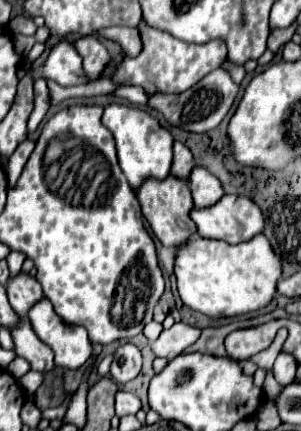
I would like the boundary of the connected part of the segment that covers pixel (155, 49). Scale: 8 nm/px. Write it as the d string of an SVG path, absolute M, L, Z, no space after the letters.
M144 20L136 26L142 40L142 52L132 58L124 52L120 62L110 60L100 74L100 78L110 78L112 82L120 86L142 86L148 96L154 94L180 94L188 88L192 88L200 78L210 74L212 70L220 68L226 60L226 46L224 40L212 40L208 44L184 44L178 38L172 38L172 34L164 30L156 30L152 26L144 26Z

